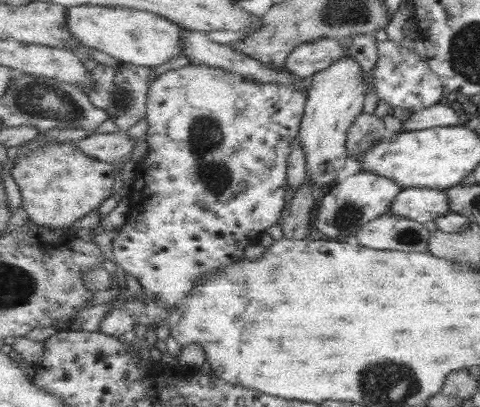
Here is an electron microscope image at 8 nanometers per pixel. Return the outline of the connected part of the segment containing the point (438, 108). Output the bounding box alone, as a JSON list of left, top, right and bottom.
[402,104,461,132]

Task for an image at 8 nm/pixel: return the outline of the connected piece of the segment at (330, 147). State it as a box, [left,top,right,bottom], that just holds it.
[298,55,366,192]

